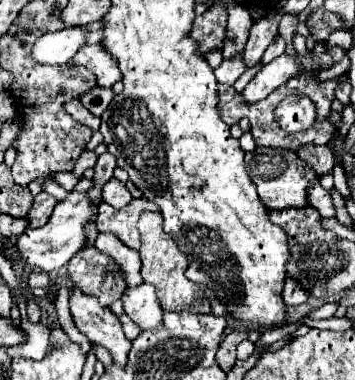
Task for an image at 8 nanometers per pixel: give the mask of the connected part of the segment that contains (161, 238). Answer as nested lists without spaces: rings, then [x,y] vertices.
[[[145,211],[139,219],[139,233],[141,233],[141,277],[145,283],[157,289],[159,303],[163,311],[189,311],[189,313],[209,313],[209,315],[225,315],[225,307],[211,297],[205,285],[197,285],[185,277],[187,271],[187,257],[179,251],[175,241],[163,231],[163,217],[159,213]]]

